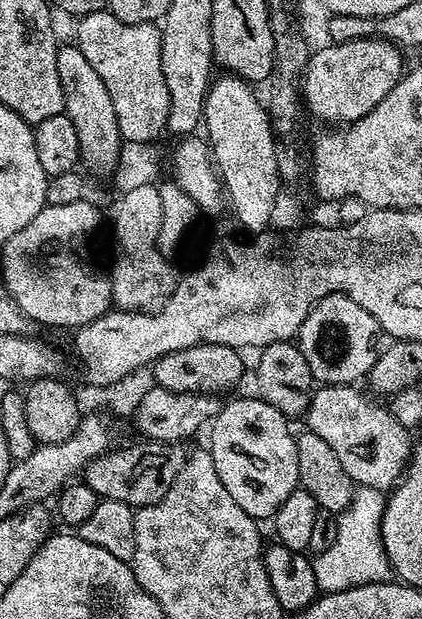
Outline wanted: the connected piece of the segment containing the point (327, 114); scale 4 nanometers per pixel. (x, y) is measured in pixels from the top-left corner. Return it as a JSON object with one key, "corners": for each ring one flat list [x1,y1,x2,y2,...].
{"corners":[[381,36,340,42,309,55,301,80,305,109,326,122,349,124,377,109,404,73,399,47]]}

